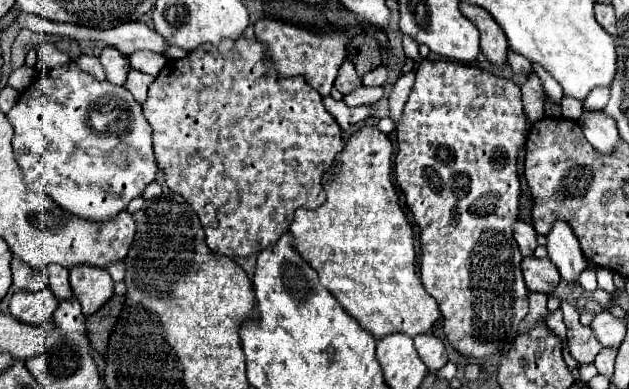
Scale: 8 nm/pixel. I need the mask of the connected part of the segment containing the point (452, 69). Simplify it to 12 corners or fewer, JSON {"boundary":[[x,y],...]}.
{"boundary":[[428,60],[395,180],[447,340],[521,332],[515,82]]}

